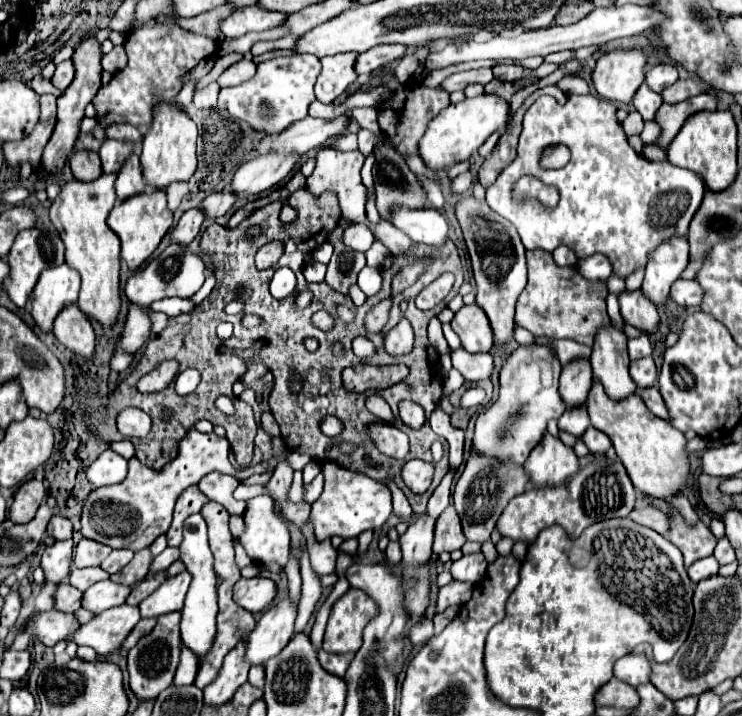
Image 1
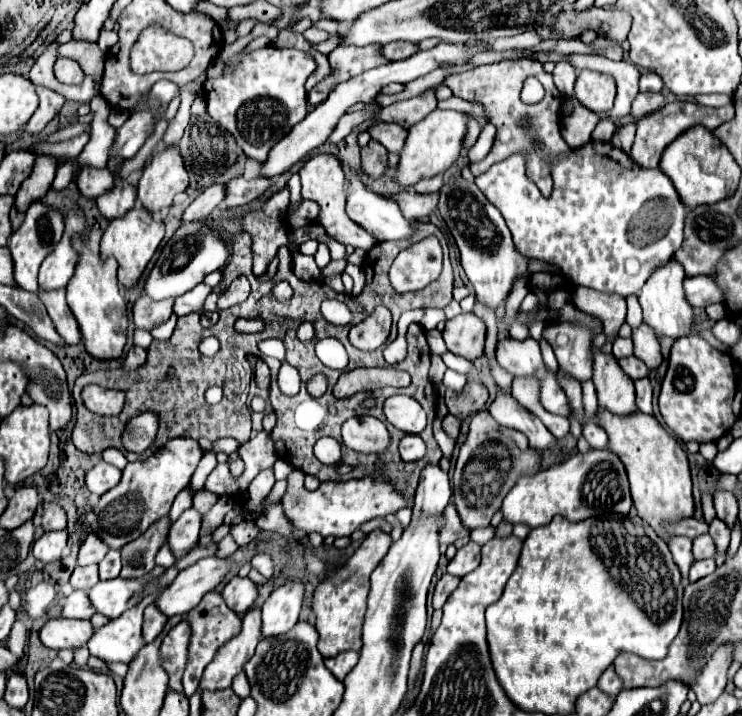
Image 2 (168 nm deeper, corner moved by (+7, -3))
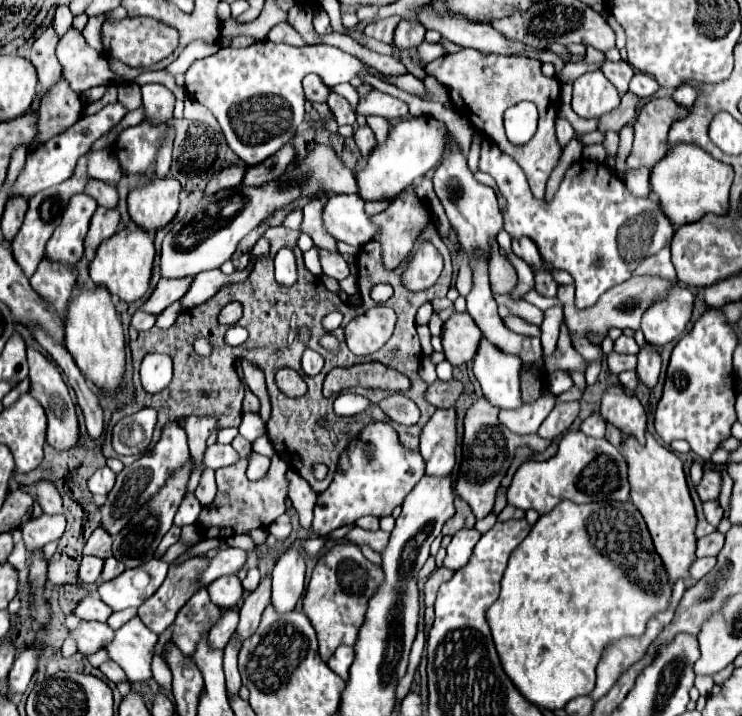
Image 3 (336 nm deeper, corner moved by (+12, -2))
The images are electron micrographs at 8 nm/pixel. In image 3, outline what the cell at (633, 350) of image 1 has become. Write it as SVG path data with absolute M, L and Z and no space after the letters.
M620 335L616 341L614 341L614 351L616 353L638 353L638 345L636 345L636 341L632 339L632 337L626 337L626 335Z

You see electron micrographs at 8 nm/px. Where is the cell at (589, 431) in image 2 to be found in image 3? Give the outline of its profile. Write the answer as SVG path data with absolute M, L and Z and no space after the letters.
M590 415L590 417L582 423L580 431L582 431L584 435L588 435L588 437L602 439L602 437L604 437L604 431L606 431L606 421L604 421L602 417L598 417L598 415Z

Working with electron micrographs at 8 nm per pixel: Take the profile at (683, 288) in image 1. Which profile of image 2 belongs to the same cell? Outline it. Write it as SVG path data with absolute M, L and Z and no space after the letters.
M711 276L685 278L685 292L693 308L705 308L709 304L723 302L723 296L725 296L725 292L721 292L721 286L717 288Z

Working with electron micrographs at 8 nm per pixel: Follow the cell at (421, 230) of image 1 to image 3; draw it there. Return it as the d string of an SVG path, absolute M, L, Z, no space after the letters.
M330 195L324 205L324 225L332 237L362 247L372 241L380 227L366 215L364 199L358 195Z

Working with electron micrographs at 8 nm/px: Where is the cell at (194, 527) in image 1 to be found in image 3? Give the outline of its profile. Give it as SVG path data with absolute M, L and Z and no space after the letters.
M188 493L182 501L182 505L178 507L178 513L174 517L174 525L176 527L186 527L186 525L196 523L198 515L200 515L200 509L202 509L202 505L196 501L194 493Z

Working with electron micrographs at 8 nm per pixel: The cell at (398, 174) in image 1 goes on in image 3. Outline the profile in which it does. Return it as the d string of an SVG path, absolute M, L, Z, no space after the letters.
M366 125L366 127L360 127L356 133L354 133L354 141L362 153L364 159L368 159L368 155L372 153L372 149L376 147L376 139L374 139L374 133L372 129Z

